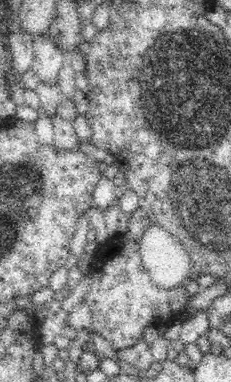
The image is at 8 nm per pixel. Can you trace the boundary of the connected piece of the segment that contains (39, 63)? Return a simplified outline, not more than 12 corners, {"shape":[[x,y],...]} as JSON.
{"shape":[[43,32],[33,39],[32,69],[40,82],[58,82],[63,50]]}

